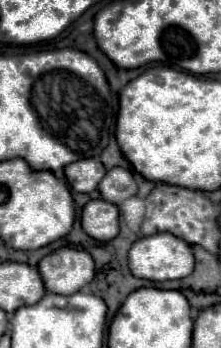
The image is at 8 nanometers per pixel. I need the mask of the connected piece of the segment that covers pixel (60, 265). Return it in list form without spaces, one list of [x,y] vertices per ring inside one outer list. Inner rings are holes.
[[[69,246],[47,254],[37,268],[45,288],[53,294],[73,294],[95,276],[93,258],[85,250],[75,250]]]

